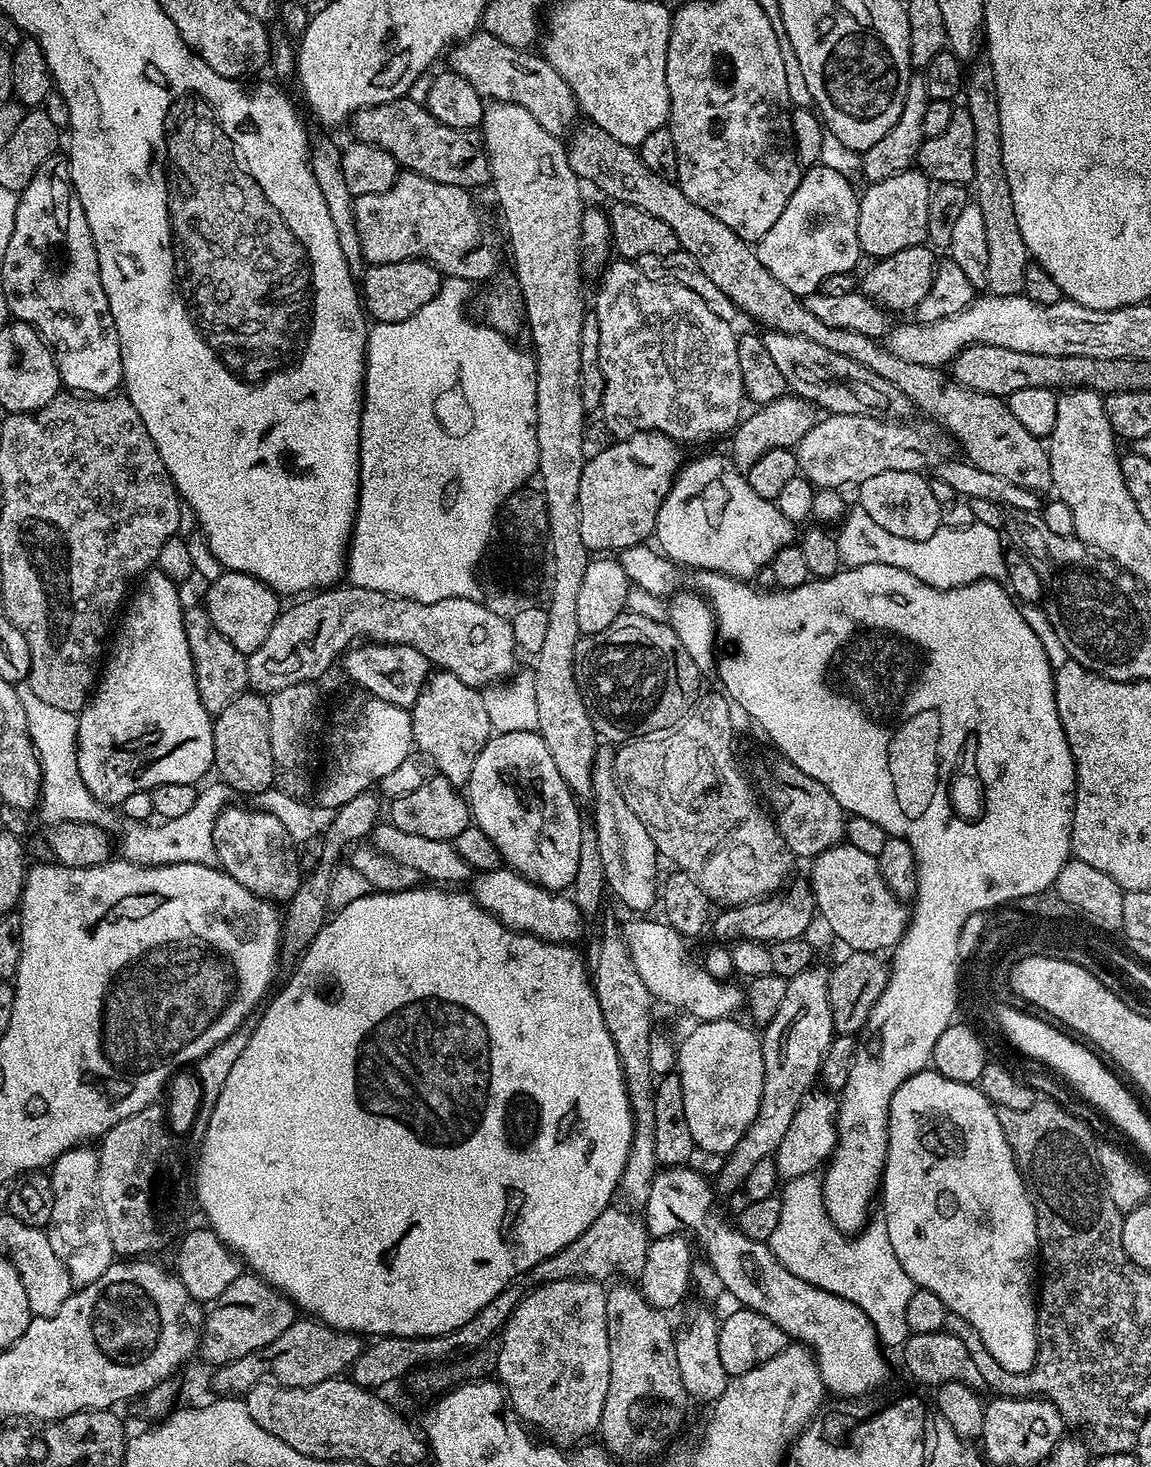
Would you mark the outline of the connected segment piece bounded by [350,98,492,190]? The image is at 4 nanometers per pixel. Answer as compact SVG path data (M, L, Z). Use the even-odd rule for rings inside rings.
M405 98L385 104L371 104L369 108L364 108L351 117L351 124L352 132L356 135L353 137L359 143L378 146L382 150L386 150L386 154L390 154L390 158L394 158L401 169L416 172L434 182L477 190L476 188L482 187L483 184L485 187L492 179L492 170L488 165L488 152L484 149L481 133L476 130L446 126L442 122L438 122L438 118L434 118L434 114L430 114L425 105L416 101Z

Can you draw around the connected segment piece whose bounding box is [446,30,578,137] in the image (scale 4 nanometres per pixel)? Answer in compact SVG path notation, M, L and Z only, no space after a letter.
M477 30L455 45L447 53L446 61L447 67L462 74L462 78L466 78L485 101L501 100L522 106L522 110L530 110L530 114L534 114L534 118L538 118L538 122L550 130L550 134L563 137L577 123L576 99L566 78L562 78L562 74L558 74L558 70L554 70L543 55L536 53L535 56L534 53L532 50L506 46L506 42L494 38L494 34Z

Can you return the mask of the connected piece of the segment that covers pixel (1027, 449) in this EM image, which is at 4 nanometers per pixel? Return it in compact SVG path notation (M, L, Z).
M582 124L571 133L572 141L569 139L566 144L570 170L574 170L585 185L593 184L598 191L605 192L609 201L638 206L638 210L646 210L646 214L654 214L654 218L666 222L666 226L674 230L674 238L678 238L680 251L690 254L690 258L698 262L699 268L718 285L718 290L722 290L726 298L730 298L730 302L734 302L734 306L740 308L745 317L765 324L765 329L774 332L810 338L810 342L818 342L818 346L826 346L826 350L834 350L834 354L842 354L842 358L850 358L850 362L858 362L866 366L866 370L874 370L878 378L894 382L894 386L910 398L913 406L919 411L921 408L930 419L937 420L964 447L966 460L978 470L1039 494L1052 488L1050 458L1045 441L1030 434L1030 430L1026 430L1026 426L1010 414L1007 399L970 390L940 368L906 362L906 358L898 358L898 354L890 351L877 337L857 334L854 330L838 330L838 326L826 326L826 322L806 310L801 297L786 290L786 286L782 286L782 282L778 282L778 278L762 266L755 247L749 241L738 238L726 222L714 218L710 210L702 210L698 202L690 202L675 179L654 174L654 170L642 162L639 151L633 145L610 138L610 134L596 124Z

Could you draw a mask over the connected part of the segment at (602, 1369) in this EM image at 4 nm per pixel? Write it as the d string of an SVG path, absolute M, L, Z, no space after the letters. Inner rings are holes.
M559 1280L549 1284L535 1285L531 1290L533 1292L529 1296L527 1294L521 1295L516 1309L512 1312L512 1317L504 1324L502 1335L499 1337L501 1348L500 1353L496 1356L497 1374L495 1373L495 1375L506 1393L506 1400L511 1411L515 1412L529 1429L535 1430L537 1433L540 1431L544 1435L541 1437L545 1441L557 1446L576 1446L588 1438L583 1438L583 1436L588 1436L591 1432L593 1435L599 1429L602 1406L606 1406L606 1389L610 1387L610 1342L606 1330L606 1298L608 1294L605 1285L595 1280Z

